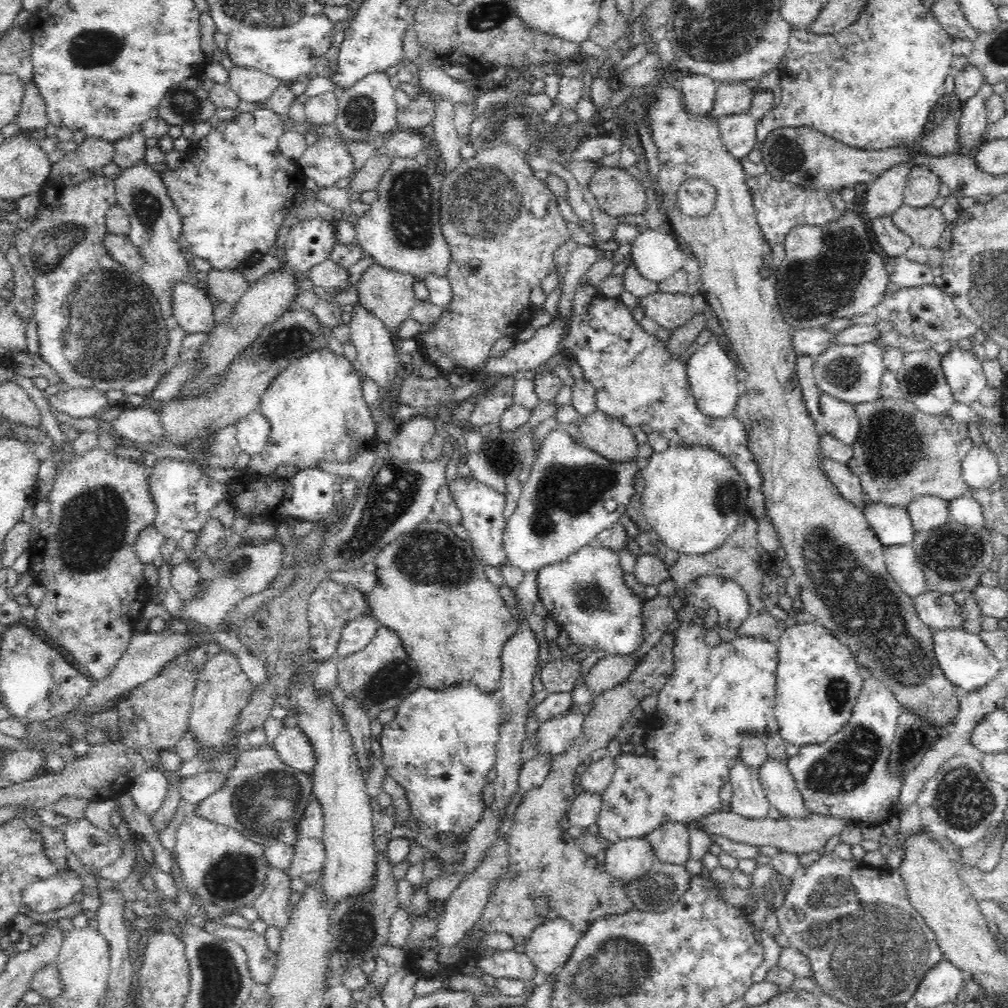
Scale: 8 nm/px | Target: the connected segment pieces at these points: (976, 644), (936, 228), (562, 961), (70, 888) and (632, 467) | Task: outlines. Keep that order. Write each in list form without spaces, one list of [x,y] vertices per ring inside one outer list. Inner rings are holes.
[[[966,629],[934,631],[935,654],[944,674],[956,686],[964,690],[975,691],[986,686],[1005,665],[996,657],[980,632],[970,632]]]
[[[903,204],[892,214],[893,223],[912,240],[924,248],[938,248],[947,224],[940,209],[933,205],[914,208]]]
[[[557,921],[537,929],[524,950],[537,971],[549,977],[568,964],[580,939],[569,923]]]
[[[64,871],[62,878],[55,877],[31,883],[22,890],[22,905],[44,917],[67,909],[81,892],[83,884],[77,874]]]
[[[564,430],[552,431],[544,442],[542,450],[533,462],[531,474],[522,485],[521,498],[516,511],[508,518],[503,534],[503,549],[509,562],[520,568],[522,572],[538,573],[546,566],[556,564],[571,554],[578,552],[584,546],[596,541],[597,536],[620,522],[622,515],[627,512],[634,493],[634,476],[637,464],[616,464],[592,450],[582,447]]]

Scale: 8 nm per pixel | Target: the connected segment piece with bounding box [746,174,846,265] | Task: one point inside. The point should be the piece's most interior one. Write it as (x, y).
(780, 205)

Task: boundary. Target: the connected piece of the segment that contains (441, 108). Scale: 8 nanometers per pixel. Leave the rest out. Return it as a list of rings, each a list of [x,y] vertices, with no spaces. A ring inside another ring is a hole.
[[[438,97],[438,114],[436,120],[432,122],[434,127],[434,138],[436,139],[437,148],[444,161],[446,174],[453,174],[454,171],[461,168],[462,162],[466,162],[462,156],[462,148],[465,144],[462,142],[462,137],[457,133],[453,116],[453,106],[450,102],[445,102]]]

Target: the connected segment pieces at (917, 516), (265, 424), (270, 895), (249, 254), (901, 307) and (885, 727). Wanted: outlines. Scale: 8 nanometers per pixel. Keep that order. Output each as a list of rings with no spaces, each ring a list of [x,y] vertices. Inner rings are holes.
[[[933,494],[918,496],[907,509],[912,514],[914,529],[930,530],[952,521],[951,500]]]
[[[257,410],[237,422],[238,449],[248,456],[260,454],[270,436],[270,424]]]
[[[271,868],[269,886],[265,894],[252,905],[259,913],[259,918],[270,928],[284,933],[293,918],[294,905],[290,902],[294,894],[291,886],[291,876],[282,870]]]
[[[256,107],[254,110],[239,114],[239,116],[231,120],[220,121],[217,128],[211,127],[209,133],[204,138],[199,139],[199,143],[191,149],[178,168],[174,168],[174,170],[167,168],[160,174],[160,179],[166,187],[166,194],[170,197],[175,209],[182,217],[181,235],[178,241],[183,250],[190,251],[196,256],[197,260],[201,260],[205,263],[209,262],[213,269],[220,271],[226,269],[241,271],[242,266],[244,266],[246,262],[248,262],[248,264],[250,264],[250,262],[256,263],[273,247],[276,238],[278,238],[278,234],[280,234],[280,230],[282,230],[282,224],[286,222],[286,216],[288,216],[290,207],[294,202],[294,196],[302,190],[304,180],[307,178],[302,174],[301,167],[297,164],[297,161],[286,157],[286,155],[282,153],[282,149],[280,149],[280,136],[286,131],[287,129],[286,126],[284,126],[284,120],[282,120],[280,113],[271,108]]]
[[[934,285],[917,286],[898,289],[887,293],[882,304],[875,313],[879,316],[878,327],[884,331],[881,343],[897,346],[902,350],[919,351],[929,349],[938,342],[949,341],[957,345],[957,341],[972,340],[981,328],[970,320],[954,304],[953,298]]]
[[[871,676],[863,681],[850,720],[842,730],[823,743],[803,745],[798,754],[790,757],[788,768],[806,803],[816,814],[844,819],[866,828],[882,826],[897,814],[894,808],[900,800],[906,774],[892,770],[890,756],[903,712],[892,688]]]

